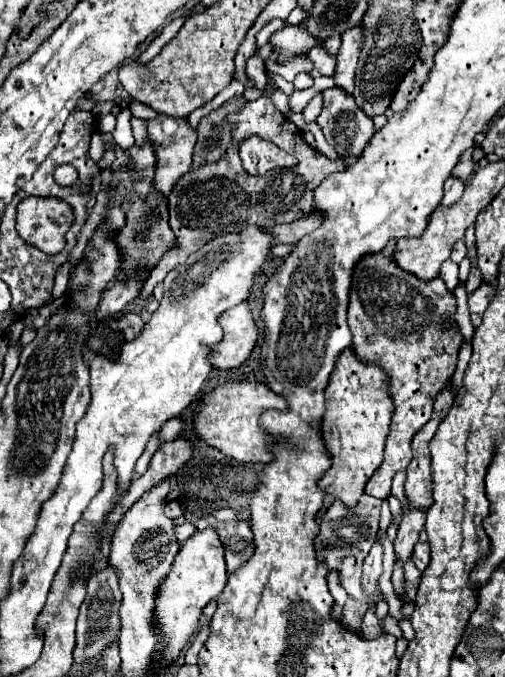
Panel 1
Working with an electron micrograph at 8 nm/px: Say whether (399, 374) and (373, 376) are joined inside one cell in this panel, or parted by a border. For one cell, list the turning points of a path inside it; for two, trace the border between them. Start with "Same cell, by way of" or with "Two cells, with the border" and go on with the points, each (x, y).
Two cells, with the border (353, 345), (353, 351), (356, 351), (357, 359), (360, 359), (363, 363), (380, 365), (387, 372), (389, 395), (393, 400), (393, 414), (389, 430)

